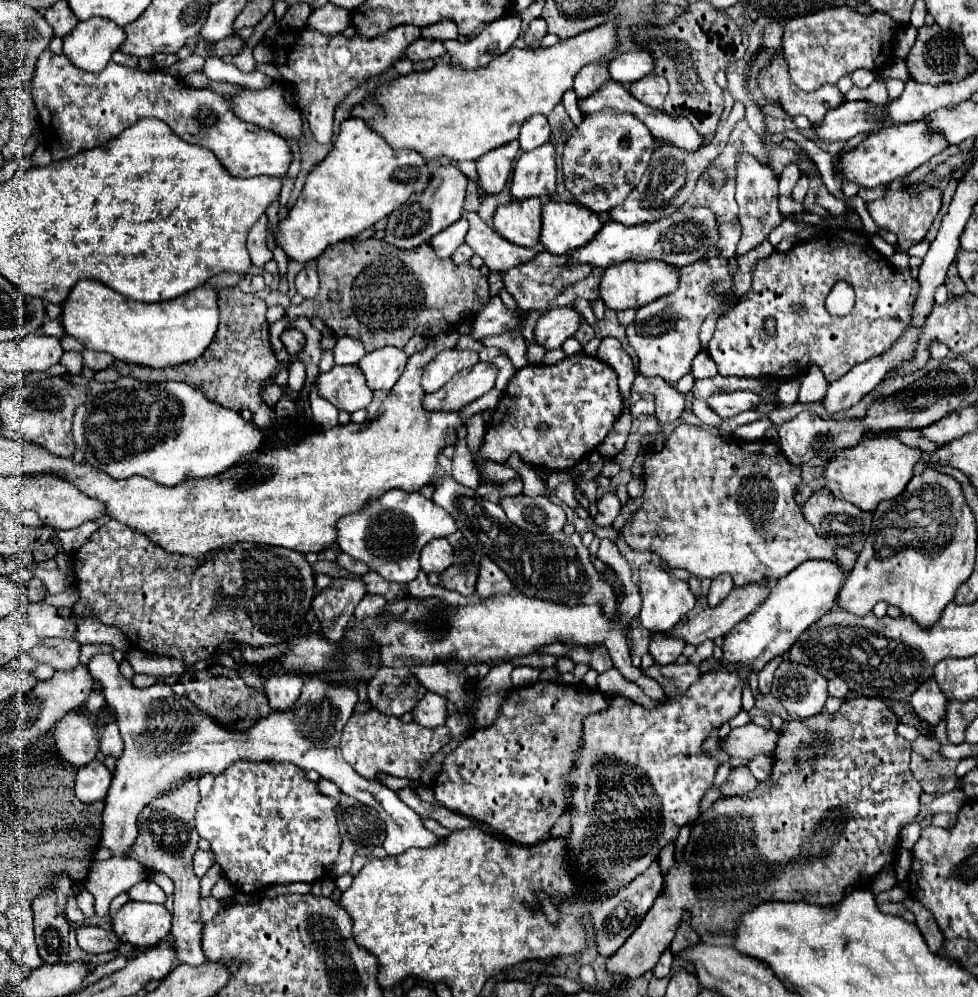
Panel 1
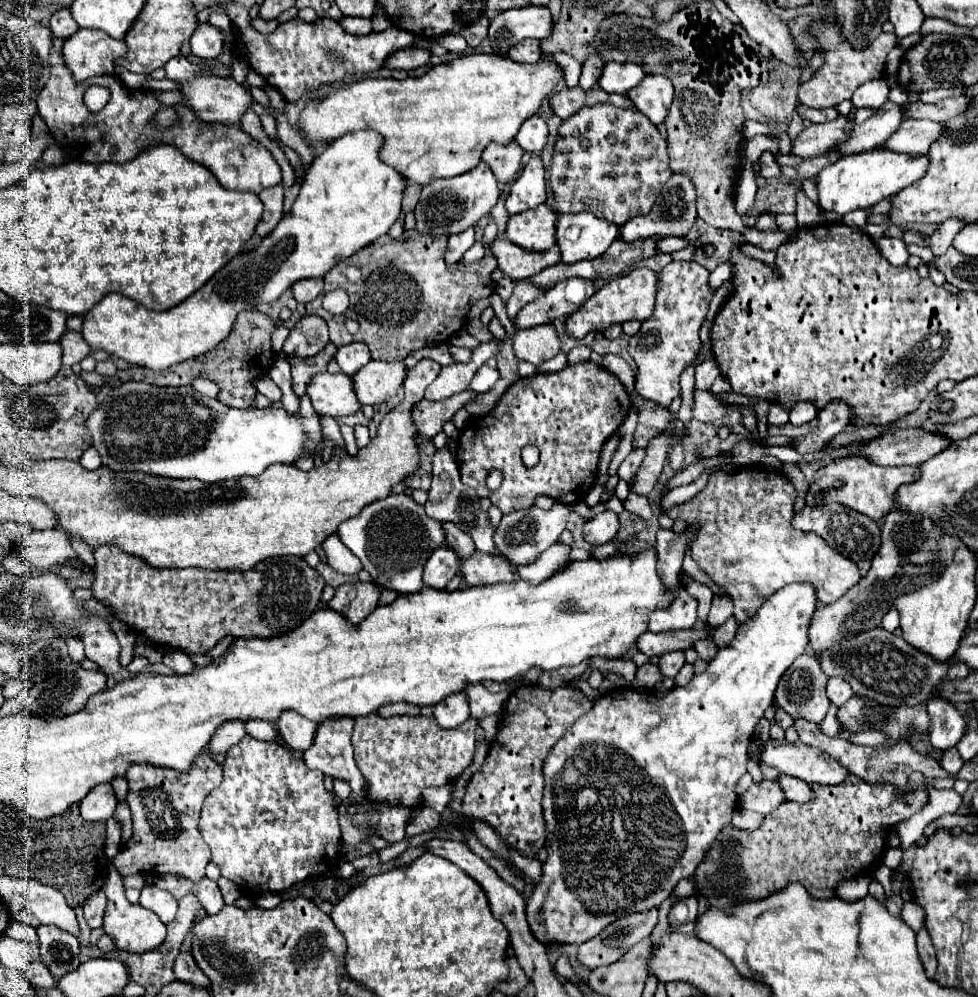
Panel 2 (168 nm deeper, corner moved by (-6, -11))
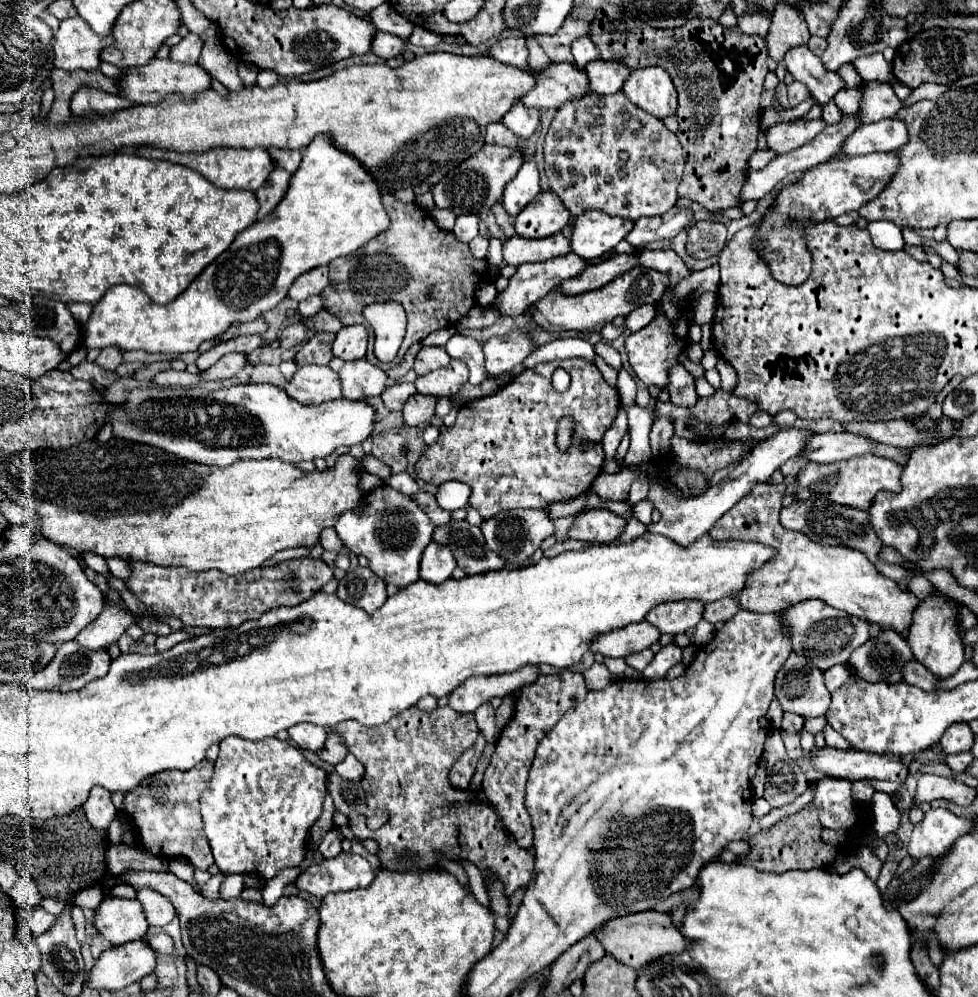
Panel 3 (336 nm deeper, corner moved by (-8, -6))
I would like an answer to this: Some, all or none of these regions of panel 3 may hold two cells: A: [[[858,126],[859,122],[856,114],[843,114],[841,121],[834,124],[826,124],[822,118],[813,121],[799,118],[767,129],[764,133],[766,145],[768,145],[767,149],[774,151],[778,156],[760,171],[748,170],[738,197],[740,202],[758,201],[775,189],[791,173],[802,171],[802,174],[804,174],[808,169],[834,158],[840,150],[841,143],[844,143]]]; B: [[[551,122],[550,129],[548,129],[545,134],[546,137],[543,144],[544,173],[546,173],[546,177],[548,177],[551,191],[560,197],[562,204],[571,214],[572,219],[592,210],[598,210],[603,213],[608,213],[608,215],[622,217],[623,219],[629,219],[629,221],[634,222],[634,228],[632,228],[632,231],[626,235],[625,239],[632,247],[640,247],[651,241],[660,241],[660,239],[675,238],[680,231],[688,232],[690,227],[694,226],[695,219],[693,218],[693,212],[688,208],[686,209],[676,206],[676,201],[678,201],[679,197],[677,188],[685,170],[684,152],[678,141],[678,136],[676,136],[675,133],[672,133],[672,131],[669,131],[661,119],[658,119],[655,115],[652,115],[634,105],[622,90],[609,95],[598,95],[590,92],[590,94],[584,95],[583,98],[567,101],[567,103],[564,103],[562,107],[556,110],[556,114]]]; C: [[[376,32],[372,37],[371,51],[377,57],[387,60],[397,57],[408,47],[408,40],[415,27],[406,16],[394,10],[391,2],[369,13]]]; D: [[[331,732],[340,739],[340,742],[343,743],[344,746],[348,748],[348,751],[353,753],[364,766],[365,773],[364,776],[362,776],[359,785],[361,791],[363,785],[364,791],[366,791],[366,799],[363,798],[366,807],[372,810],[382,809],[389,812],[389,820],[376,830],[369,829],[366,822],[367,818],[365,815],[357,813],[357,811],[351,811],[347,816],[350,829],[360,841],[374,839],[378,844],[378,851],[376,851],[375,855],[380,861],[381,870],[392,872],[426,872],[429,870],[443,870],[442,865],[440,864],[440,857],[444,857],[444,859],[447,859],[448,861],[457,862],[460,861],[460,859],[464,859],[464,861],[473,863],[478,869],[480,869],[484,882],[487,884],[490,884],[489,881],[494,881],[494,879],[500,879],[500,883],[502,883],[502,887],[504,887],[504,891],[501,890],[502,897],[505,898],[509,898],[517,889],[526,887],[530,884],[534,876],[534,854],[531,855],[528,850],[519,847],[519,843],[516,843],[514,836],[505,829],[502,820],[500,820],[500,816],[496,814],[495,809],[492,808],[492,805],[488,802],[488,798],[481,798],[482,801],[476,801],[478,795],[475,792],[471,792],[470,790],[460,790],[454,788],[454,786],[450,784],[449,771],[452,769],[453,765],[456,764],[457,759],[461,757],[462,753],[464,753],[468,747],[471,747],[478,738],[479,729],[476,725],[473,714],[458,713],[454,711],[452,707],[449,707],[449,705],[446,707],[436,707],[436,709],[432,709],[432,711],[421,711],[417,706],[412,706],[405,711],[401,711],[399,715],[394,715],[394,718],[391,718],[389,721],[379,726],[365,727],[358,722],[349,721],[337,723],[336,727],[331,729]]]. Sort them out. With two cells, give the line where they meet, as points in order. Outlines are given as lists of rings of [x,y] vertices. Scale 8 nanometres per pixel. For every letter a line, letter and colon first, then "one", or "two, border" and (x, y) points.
A: two, border (827, 124), (798, 148), (778, 155)
B: two, border (675, 206), (672, 206), (662, 214), (643, 216), (634, 222)
C: two, border (376, 30), (379, 29), (396, 34), (407, 42)
D: one

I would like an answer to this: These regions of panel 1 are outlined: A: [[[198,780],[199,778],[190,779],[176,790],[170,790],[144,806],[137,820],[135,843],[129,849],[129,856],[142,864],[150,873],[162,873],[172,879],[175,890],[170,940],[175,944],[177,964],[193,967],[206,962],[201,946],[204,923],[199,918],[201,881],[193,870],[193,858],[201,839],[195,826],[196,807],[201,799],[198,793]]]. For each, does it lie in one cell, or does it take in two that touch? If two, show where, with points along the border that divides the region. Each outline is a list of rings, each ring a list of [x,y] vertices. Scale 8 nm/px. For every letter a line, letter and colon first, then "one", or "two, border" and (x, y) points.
A: one

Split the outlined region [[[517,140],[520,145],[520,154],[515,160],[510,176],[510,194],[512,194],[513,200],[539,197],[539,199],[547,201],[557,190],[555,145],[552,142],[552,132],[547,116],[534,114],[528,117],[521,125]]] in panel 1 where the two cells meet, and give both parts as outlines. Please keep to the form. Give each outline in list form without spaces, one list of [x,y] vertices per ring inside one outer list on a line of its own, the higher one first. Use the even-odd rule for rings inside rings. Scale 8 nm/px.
[[[534,114],[528,117],[521,125],[517,140],[520,145],[520,152],[540,148],[540,145],[552,141],[552,132],[547,116]]]
[[[552,141],[540,148],[520,152],[510,176],[513,200],[539,197],[544,201],[557,190],[555,145]]]

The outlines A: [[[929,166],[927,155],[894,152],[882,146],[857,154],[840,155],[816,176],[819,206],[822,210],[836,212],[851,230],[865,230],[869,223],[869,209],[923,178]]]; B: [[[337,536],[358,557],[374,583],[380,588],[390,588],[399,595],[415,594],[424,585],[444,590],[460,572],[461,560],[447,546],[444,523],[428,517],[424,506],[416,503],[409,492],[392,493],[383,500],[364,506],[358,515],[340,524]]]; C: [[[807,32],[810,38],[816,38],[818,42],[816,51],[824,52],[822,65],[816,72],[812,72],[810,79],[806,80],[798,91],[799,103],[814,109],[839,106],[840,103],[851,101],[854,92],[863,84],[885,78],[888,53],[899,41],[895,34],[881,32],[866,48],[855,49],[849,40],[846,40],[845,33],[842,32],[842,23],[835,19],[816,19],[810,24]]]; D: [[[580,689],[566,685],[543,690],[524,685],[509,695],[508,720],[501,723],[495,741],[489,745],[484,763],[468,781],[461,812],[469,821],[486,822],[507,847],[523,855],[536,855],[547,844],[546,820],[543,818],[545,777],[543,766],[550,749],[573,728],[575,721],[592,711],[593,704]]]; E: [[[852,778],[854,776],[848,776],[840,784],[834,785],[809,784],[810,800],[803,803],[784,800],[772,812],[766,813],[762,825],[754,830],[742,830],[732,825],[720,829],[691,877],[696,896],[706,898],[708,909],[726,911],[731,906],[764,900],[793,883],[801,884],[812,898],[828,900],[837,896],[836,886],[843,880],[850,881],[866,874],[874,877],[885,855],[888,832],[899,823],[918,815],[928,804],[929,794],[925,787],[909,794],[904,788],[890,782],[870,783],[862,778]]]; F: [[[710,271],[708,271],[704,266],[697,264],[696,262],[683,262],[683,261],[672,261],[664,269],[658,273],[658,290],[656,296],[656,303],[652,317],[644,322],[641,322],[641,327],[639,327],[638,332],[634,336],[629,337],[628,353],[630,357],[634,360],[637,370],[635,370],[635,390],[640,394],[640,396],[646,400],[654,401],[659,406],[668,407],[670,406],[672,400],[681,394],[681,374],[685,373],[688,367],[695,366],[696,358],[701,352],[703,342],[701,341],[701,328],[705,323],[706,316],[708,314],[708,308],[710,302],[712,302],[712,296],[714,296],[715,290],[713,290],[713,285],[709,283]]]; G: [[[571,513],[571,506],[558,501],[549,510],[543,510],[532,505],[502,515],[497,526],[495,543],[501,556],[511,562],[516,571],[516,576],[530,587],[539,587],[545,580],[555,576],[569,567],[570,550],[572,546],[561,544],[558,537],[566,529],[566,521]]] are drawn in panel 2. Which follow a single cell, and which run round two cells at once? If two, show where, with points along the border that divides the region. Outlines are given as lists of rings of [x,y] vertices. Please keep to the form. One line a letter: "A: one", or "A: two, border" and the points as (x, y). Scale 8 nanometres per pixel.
A: two, border (868, 211), (858, 208), (840, 216)
B: two, border (446, 545), (438, 547), (425, 562), (422, 572), (424, 584)
C: one
D: one
E: one
F: one
G: two, border (557, 541), (544, 549), (530, 563), (514, 566)

